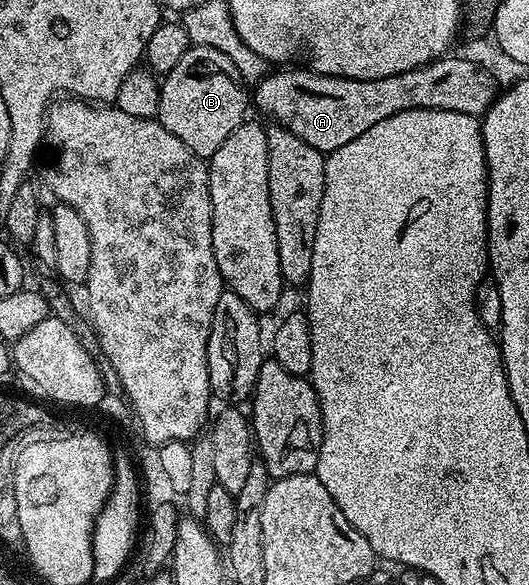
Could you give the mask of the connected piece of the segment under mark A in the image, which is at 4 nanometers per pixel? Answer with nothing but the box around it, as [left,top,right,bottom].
[254,53,498,153]

